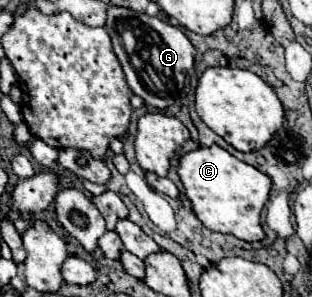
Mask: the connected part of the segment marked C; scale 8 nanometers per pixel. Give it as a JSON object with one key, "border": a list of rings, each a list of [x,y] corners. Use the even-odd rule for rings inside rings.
{"border":[[[218,145],[200,147],[196,151],[186,153],[180,159],[178,169],[186,195],[192,201],[192,209],[196,217],[212,231],[230,233],[242,241],[262,241],[266,237],[260,215],[268,201],[272,181],[268,175],[258,171],[256,167],[236,159],[228,151]]]}

